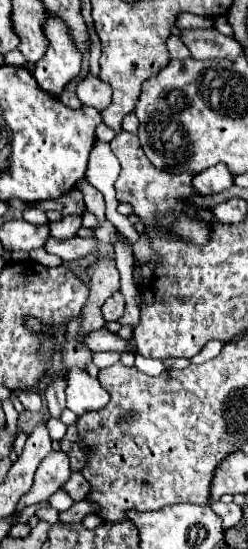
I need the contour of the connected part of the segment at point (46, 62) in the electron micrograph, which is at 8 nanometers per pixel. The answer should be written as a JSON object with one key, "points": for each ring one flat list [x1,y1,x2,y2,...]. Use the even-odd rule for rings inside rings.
{"points":[[48,17,44,31,50,43,48,43,46,55,36,63,34,77,40,89,58,97,62,89,74,77,78,77,82,55,72,45,72,39,68,37,68,29,58,17]]}

